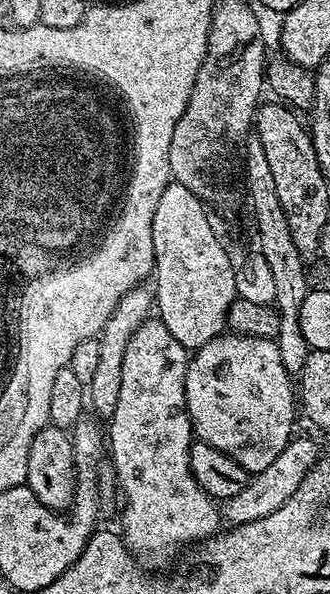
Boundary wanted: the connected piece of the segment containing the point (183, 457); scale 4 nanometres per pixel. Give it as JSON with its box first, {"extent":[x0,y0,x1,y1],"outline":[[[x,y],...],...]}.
{"extent":[107,317,223,559],"outline":[[[150,317],[146,323],[139,325],[139,329],[135,329],[135,333],[131,333],[131,341],[127,341],[127,353],[123,353],[123,382],[119,389],[119,405],[115,405],[115,413],[107,427],[107,455],[108,458],[113,458],[113,471],[117,474],[117,487],[121,490],[122,497],[125,498],[125,504],[121,507],[119,531],[126,545],[129,546],[129,550],[138,557],[146,555],[149,559],[173,559],[180,547],[188,548],[190,545],[196,545],[201,540],[218,534],[223,523],[218,504],[201,488],[199,481],[195,481],[189,468],[189,450],[195,442],[191,417],[185,409],[185,378],[190,358],[191,355],[187,348],[179,345],[179,341],[175,341],[175,337],[167,329],[167,325],[163,325],[160,318],[157,317]]]}

